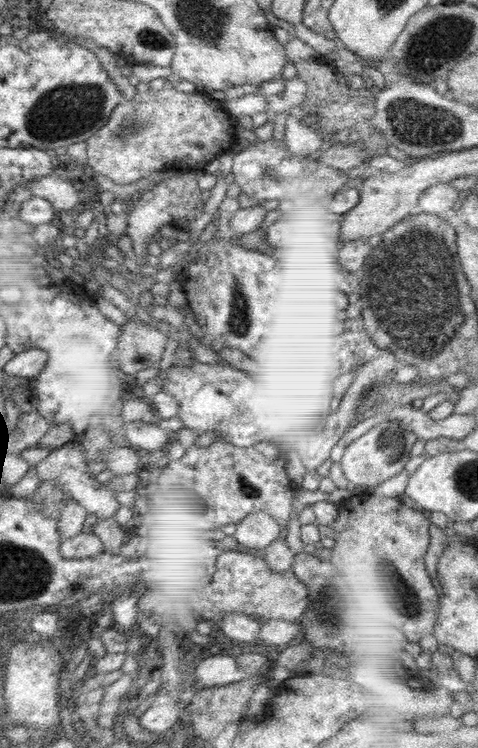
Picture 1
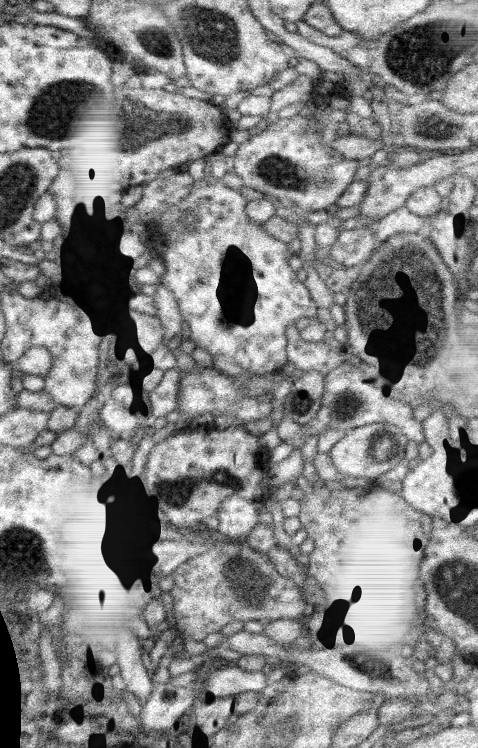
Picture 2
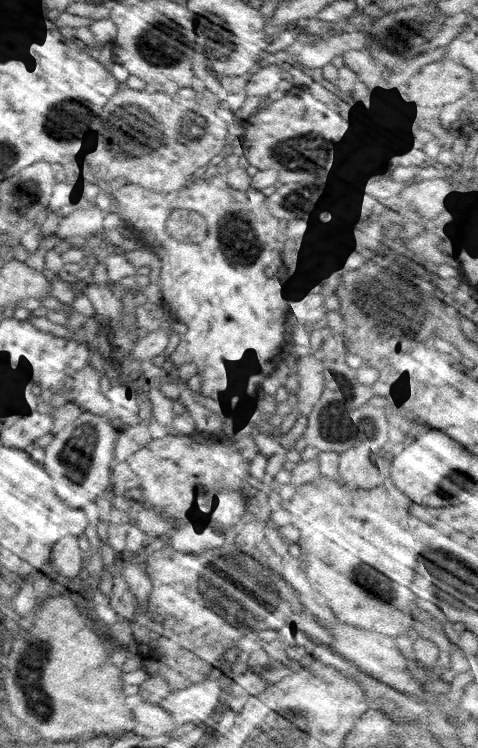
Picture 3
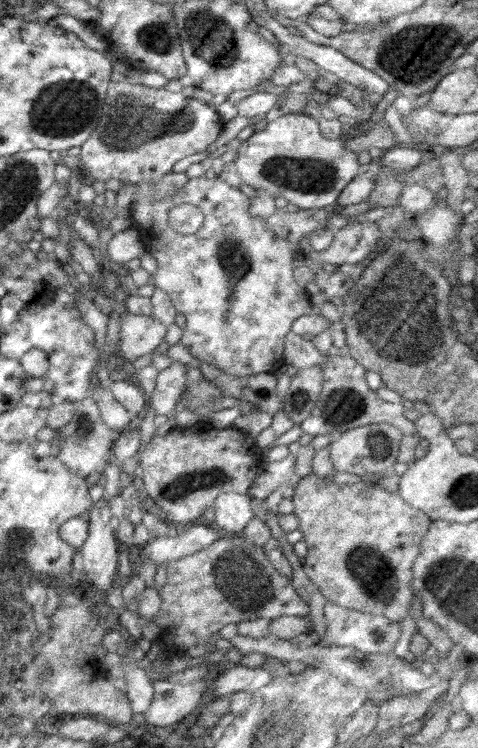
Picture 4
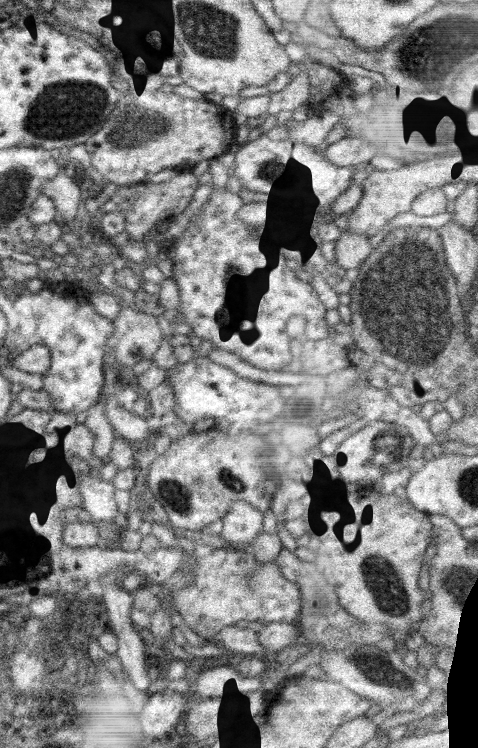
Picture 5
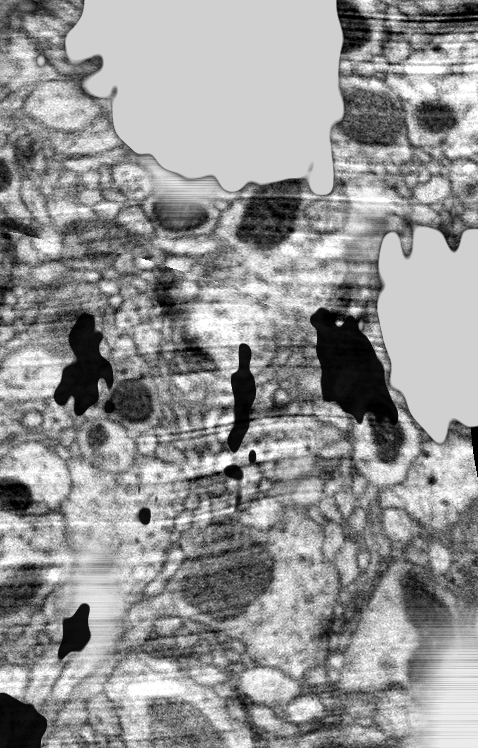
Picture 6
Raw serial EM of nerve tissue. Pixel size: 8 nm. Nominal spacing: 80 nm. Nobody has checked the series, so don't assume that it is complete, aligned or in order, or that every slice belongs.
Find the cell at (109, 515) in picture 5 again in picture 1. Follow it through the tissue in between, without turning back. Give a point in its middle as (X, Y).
(64, 465)

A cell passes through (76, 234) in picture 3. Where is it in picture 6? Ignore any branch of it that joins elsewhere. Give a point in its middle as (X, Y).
(283, 276)

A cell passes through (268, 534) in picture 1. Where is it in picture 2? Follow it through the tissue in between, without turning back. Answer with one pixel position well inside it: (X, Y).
(237, 517)

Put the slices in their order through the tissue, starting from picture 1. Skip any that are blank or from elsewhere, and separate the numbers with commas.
1, 5, 2, 4, 3, 6

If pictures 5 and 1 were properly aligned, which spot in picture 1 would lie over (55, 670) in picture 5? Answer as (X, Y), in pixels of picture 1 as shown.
(55, 681)

